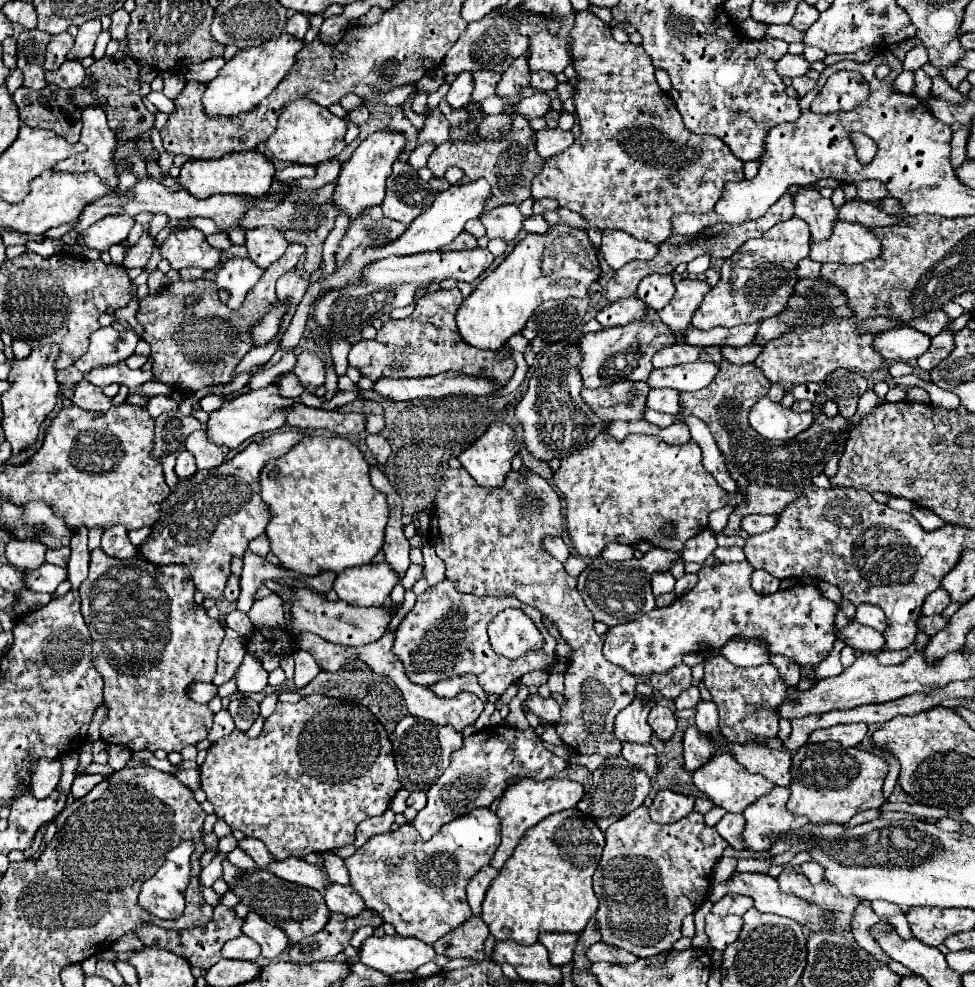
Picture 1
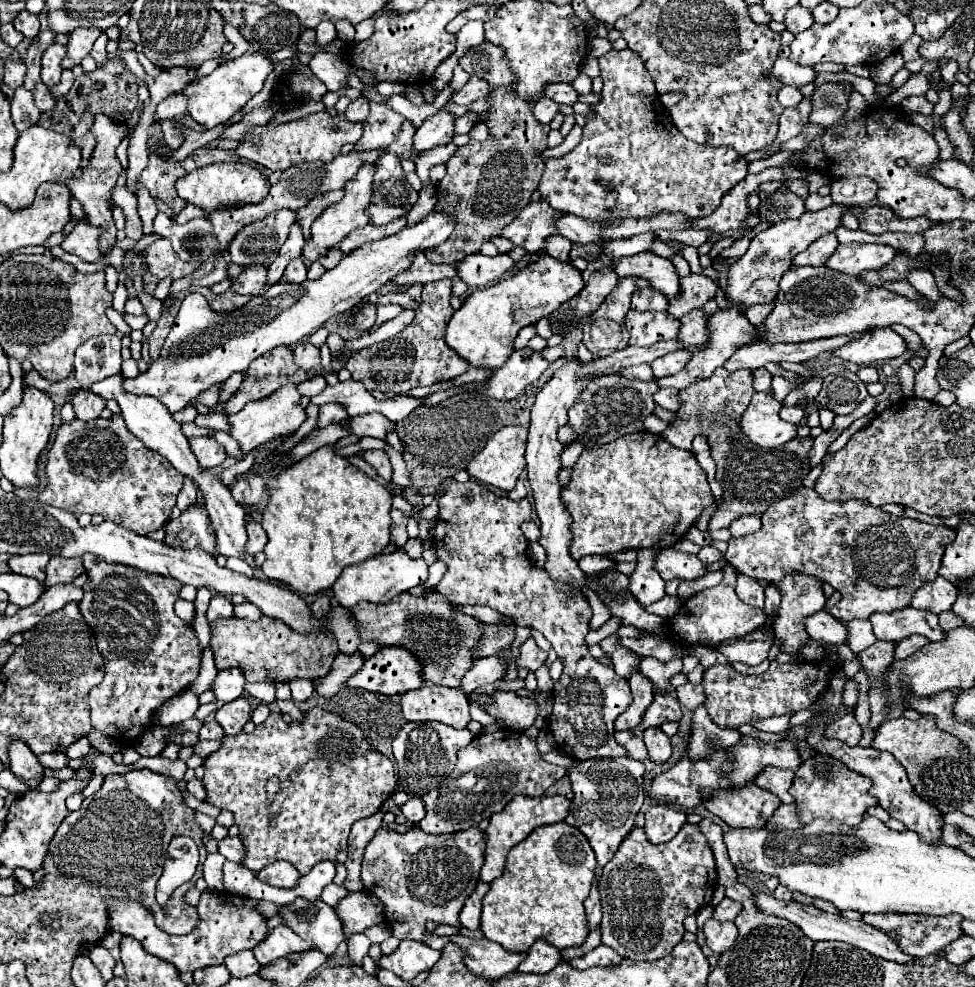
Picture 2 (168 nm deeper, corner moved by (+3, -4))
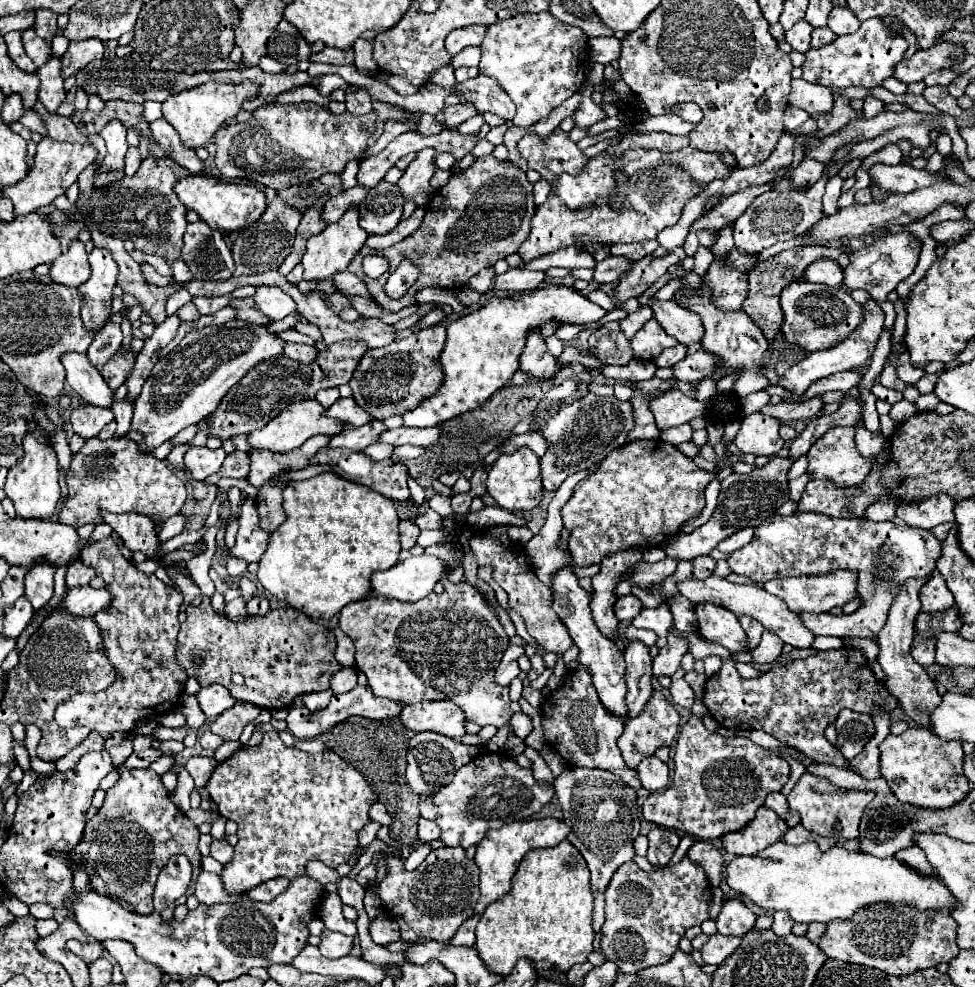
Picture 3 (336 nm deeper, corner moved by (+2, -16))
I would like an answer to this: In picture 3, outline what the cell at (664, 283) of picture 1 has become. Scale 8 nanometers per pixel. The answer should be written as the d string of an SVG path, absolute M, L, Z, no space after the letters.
M641 306L641 308L637 308L633 314L629 314L627 318L623 318L623 320L619 322L619 326L621 326L625 338L631 340L631 338L635 336L635 332L641 330L641 326L643 326L651 316L653 316L653 310L651 310L649 306Z

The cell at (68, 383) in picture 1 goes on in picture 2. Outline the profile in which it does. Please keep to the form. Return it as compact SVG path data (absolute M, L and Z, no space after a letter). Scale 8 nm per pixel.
M30 370L28 374L24 374L24 384L28 384L28 386L36 386L38 390L44 390L44 392L52 386L52 382L44 380L36 370Z

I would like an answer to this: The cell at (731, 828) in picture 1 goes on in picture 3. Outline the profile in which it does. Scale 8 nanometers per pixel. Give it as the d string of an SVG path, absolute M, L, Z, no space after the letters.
M779 841L758 855L735 856L727 866L727 884L733 892L747 896L759 908L769 912L785 910L795 922L829 922L849 918L861 906L873 902L905 902L917 910L951 914L955 898L939 878L921 876L897 858L875 858L859 850L833 846L821 852L815 842L789 846Z

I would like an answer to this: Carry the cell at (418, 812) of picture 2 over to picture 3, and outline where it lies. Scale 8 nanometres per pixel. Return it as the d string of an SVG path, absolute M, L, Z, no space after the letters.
M419 818L419 840L421 842L433 842L433 840L439 840L441 836L441 830L437 828L437 824L433 824L431 820L425 820L425 818Z

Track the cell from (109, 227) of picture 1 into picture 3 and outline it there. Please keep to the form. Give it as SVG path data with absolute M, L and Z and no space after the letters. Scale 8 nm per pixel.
M73 240L69 244L69 250L51 264L49 276L53 282L63 286L71 286L71 288L81 286L91 276L91 266L83 242Z

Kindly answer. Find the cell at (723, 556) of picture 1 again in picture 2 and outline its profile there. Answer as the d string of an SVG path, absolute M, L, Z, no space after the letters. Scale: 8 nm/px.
M704 546L700 552L698 552L698 560L702 564L710 564L710 562L720 562L724 560L724 554L718 552L714 546Z

